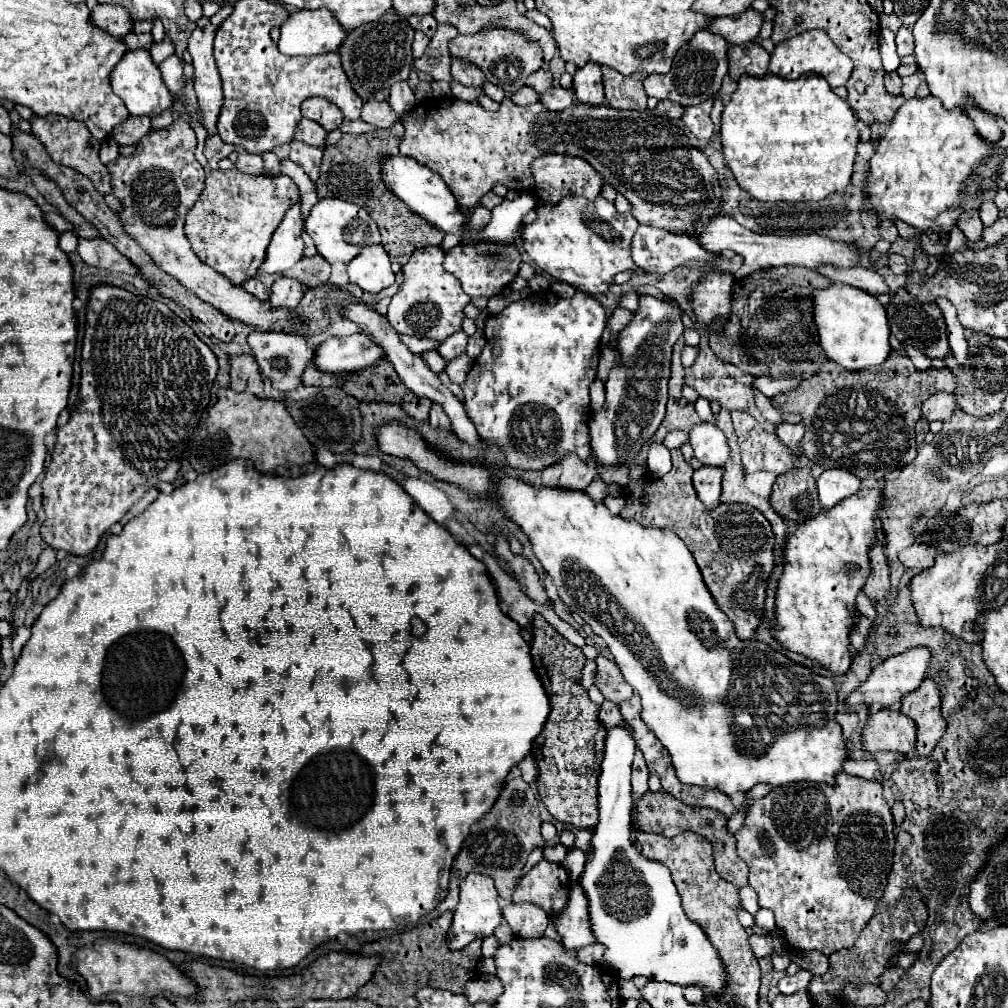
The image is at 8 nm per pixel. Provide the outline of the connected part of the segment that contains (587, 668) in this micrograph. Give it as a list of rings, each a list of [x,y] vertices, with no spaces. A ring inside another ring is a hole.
[[[589,660],[586,662],[582,670],[582,687],[587,690],[587,686],[591,686],[594,683],[596,672],[596,662],[595,660]]]

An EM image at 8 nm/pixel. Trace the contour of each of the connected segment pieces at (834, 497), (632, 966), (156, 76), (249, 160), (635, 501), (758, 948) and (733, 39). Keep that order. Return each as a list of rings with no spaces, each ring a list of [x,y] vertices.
[[[844,468],[824,470],[816,480],[816,484],[818,484],[818,498],[824,510],[834,508],[840,500],[852,496],[860,488],[860,480],[852,476],[852,472],[844,472]]]
[[[614,726],[608,730],[604,760],[600,766],[602,772],[598,778],[600,820],[592,836],[592,858],[586,862],[586,868],[580,876],[580,882],[584,884],[584,892],[588,892],[588,902],[590,902],[590,912],[592,912],[592,930],[596,932],[598,942],[606,946],[604,962],[600,960],[600,964],[606,964],[618,978],[634,978],[642,974],[650,980],[674,982],[680,986],[698,984],[704,988],[704,994],[722,994],[724,978],[726,978],[722,960],[718,958],[718,952],[704,936],[702,928],[696,926],[692,920],[688,920],[688,916],[684,914],[680,906],[680,896],[670,878],[670,870],[660,862],[652,862],[640,856],[632,844],[630,768],[632,768],[634,752],[636,752],[634,730],[630,730],[628,726]]]
[[[130,50],[126,52],[124,60],[112,70],[112,90],[124,100],[128,112],[132,116],[150,116],[156,118],[164,110],[170,110],[176,102],[176,98],[170,94],[162,80],[162,72],[158,64],[154,64],[152,56],[148,50]]]
[[[240,154],[238,160],[234,162],[236,168],[244,174],[262,174],[262,168],[264,168],[264,162],[262,162],[262,156],[256,156],[256,154]]]
[[[672,450],[672,470],[652,482],[646,478],[646,486],[640,486],[640,478],[646,476],[646,470],[630,468],[632,480],[624,488],[628,506],[620,516],[624,520],[636,520],[642,526],[674,530],[692,552],[708,590],[736,624],[736,634],[742,640],[752,640],[764,614],[768,578],[774,570],[776,536],[766,516],[748,504],[720,504],[712,510],[706,508],[696,496],[692,474],[694,470],[684,460],[682,450]]]
[[[764,934],[764,936],[748,936],[748,942],[750,942],[750,948],[752,952],[756,954],[756,958],[766,958],[770,954],[774,954],[774,940],[770,934]]]
[[[748,8],[742,14],[728,16],[728,18],[714,18],[710,30],[714,34],[720,34],[730,44],[746,44],[754,40],[760,32],[760,26],[764,22],[764,16],[752,8]]]

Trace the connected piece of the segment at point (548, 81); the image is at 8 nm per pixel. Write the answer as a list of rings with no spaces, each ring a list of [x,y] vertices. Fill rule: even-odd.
[[[536,70],[532,76],[528,76],[528,80],[526,80],[526,86],[530,86],[532,90],[536,90],[536,92],[546,92],[548,88],[552,88],[552,74],[548,72],[548,70]]]

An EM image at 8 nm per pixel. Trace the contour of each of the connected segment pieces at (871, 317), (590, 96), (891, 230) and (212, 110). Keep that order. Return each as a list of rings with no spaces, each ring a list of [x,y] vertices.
[[[832,284],[826,290],[814,292],[816,300],[816,328],[820,332],[820,346],[826,356],[846,370],[864,370],[882,364],[890,354],[890,324],[884,306],[876,296],[848,286]]]
[[[588,62],[586,66],[578,68],[572,82],[574,94],[578,102],[600,106],[604,102],[604,88],[602,88],[602,72],[596,62]]]
[[[887,220],[879,223],[878,232],[882,239],[886,239],[891,243],[895,242],[899,237],[896,226],[892,222]]]
[[[208,24],[206,28],[196,28],[188,40],[188,52],[194,64],[194,90],[204,114],[204,128],[208,134],[216,134],[216,118],[222,104],[220,76],[212,56],[214,34],[216,26]]]

